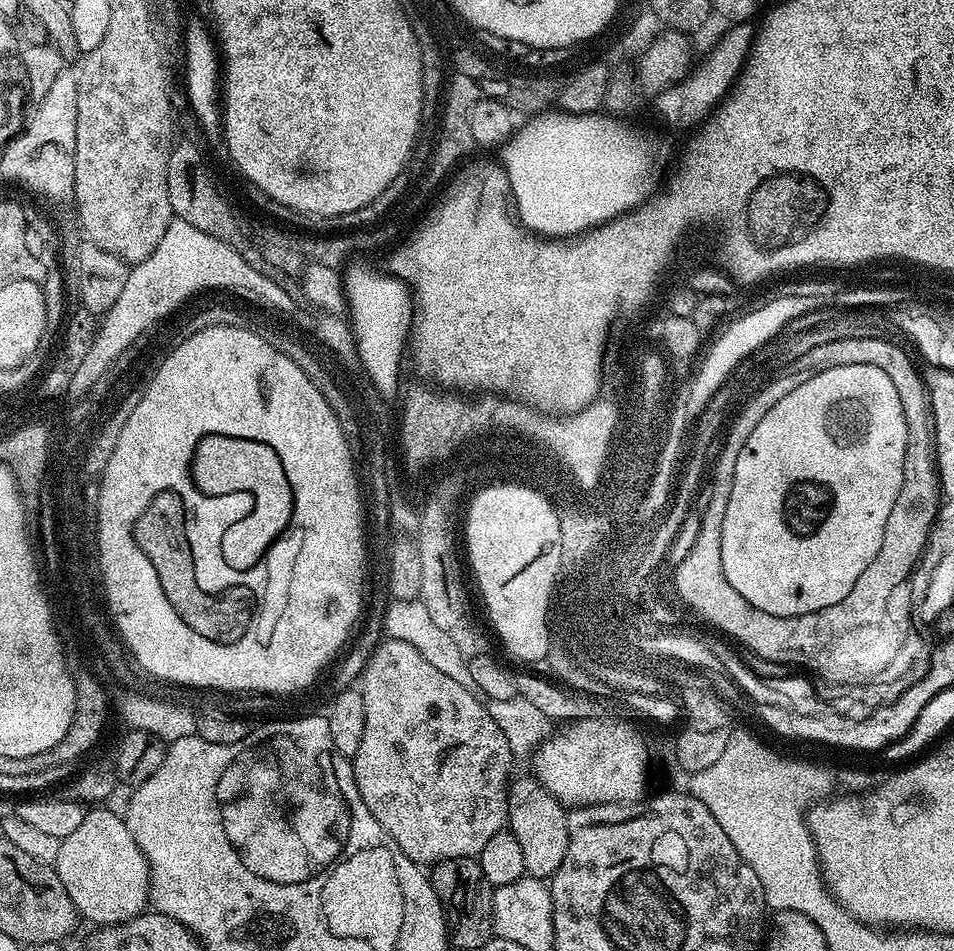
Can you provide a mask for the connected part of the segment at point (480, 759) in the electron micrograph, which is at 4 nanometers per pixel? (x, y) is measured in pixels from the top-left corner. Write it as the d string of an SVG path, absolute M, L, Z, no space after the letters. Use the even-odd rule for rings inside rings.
M387 638L381 639L373 656L369 658L358 687L362 694L362 702L366 706L366 730L362 730L362 742L358 746L358 754L350 758L350 763L354 782L358 786L358 794L362 794L362 802L366 802L366 810L370 810L378 826L382 826L382 830L386 830L386 834L394 838L396 847L403 850L418 865L431 866L450 858L479 857L482 846L486 846L486 842L490 842L494 834L505 831L508 823L508 786L513 775L512 763L514 763L510 742L506 742L506 734L498 730L498 722L490 718L487 703L476 692L466 690L466 686L454 682L454 678L442 674L431 662L426 662L426 658L422 658L422 654L418 654L418 650L410 646L410 642Z

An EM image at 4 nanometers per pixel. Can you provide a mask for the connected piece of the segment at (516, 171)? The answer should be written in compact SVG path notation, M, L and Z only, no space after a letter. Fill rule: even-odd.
M545 110L529 117L501 145L498 158L507 174L513 203L518 204L516 214L529 231L549 238L579 235L639 208L659 191L666 161L672 156L671 146L662 144L656 134L638 134L628 128L622 131L618 126L608 126L608 120L609 115L604 112L574 115L563 110Z

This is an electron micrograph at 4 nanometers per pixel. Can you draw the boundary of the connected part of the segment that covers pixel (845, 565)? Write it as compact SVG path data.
M878 365L834 366L801 379L800 385L790 390L786 398L780 399L775 406L770 406L770 410L766 410L766 418L762 418L762 422L754 426L750 438L746 438L746 446L742 446L742 454L738 454L737 465L732 468L734 486L721 526L722 570L730 586L738 590L738 594L742 594L742 598L748 599L753 606L758 606L758 610L779 616L810 614L841 602L849 594L854 582L858 582L862 570L866 570L866 566L874 562L878 546L882 546L882 534L886 534L886 518L890 518L890 510L894 510L894 498L898 498L898 490L902 490L902 462L905 458L906 418L902 414L902 404L894 382Z

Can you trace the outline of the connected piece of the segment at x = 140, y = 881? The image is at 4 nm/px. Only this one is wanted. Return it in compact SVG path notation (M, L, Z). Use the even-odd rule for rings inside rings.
M108 806L85 811L78 830L61 840L54 867L77 913L92 926L124 924L149 907L148 859L134 842L123 815L111 812Z

